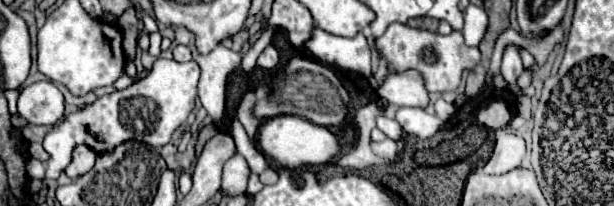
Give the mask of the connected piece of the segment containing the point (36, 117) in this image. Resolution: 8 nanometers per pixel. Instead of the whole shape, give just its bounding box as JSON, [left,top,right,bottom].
[17,82,65,126]

